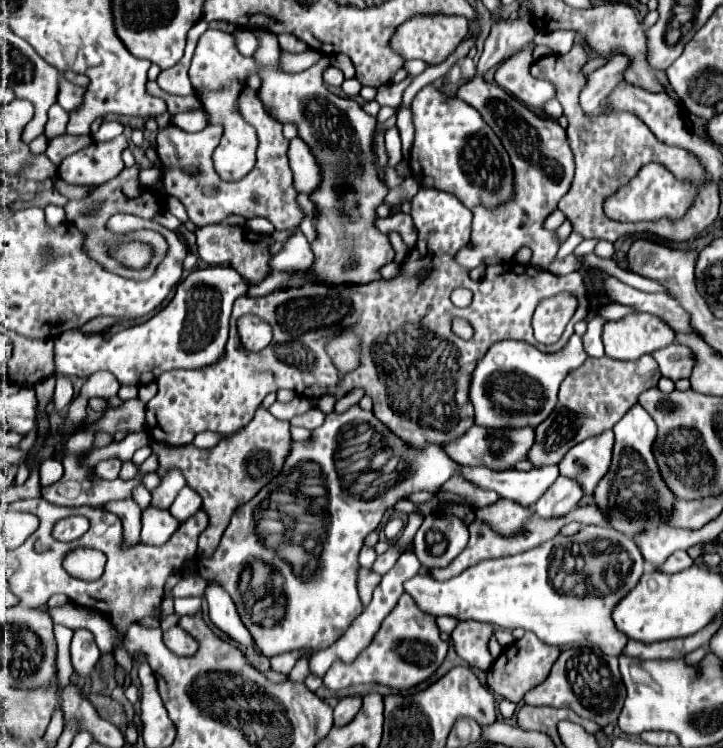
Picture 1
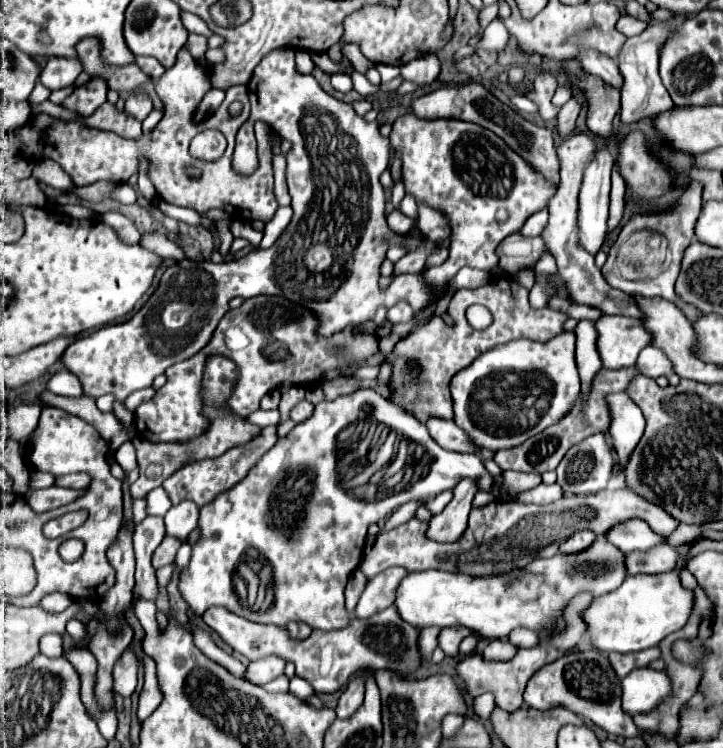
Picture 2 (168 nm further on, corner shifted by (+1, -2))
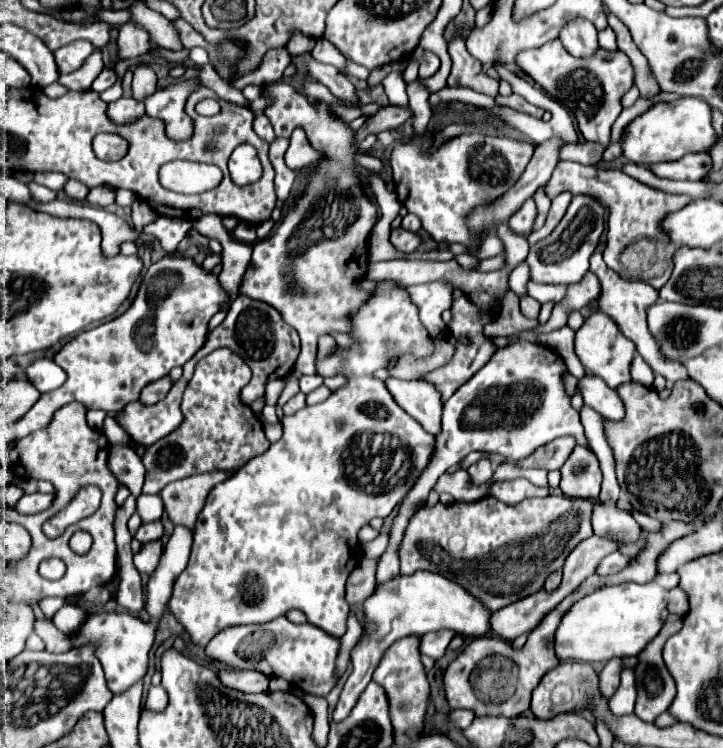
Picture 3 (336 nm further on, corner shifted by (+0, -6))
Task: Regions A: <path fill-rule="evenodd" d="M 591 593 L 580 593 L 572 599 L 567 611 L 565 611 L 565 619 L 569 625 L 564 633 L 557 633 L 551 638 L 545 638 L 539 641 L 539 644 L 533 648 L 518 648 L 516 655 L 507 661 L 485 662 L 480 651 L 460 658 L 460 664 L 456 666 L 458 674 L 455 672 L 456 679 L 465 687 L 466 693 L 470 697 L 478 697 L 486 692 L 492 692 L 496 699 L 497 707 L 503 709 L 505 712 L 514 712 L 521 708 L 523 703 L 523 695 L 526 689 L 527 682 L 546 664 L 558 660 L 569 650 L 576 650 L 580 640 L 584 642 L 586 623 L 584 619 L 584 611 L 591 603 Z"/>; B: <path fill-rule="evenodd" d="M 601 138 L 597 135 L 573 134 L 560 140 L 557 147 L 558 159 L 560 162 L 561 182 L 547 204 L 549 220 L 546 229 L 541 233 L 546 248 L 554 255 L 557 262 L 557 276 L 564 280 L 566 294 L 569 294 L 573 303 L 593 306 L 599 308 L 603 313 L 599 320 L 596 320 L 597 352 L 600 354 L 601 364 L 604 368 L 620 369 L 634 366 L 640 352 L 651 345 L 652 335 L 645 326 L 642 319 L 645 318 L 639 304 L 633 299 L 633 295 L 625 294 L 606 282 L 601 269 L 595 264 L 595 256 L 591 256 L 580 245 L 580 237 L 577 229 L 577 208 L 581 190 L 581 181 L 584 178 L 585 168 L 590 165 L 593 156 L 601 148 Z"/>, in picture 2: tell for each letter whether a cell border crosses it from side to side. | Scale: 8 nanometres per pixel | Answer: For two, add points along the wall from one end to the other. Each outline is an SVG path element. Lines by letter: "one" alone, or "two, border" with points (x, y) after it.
A: one
B: two, border (603, 314), (628, 315), (641, 319)

